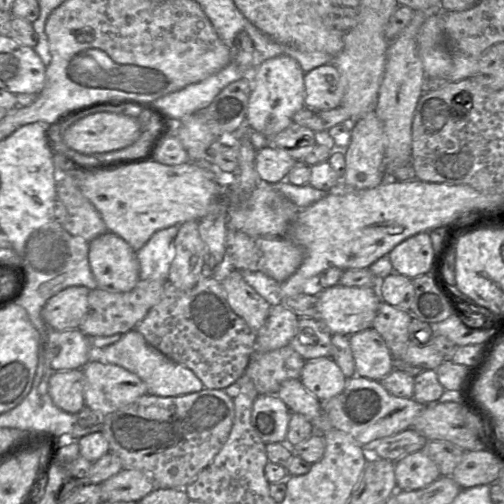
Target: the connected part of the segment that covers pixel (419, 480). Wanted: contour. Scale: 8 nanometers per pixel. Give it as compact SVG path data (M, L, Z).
M424 451L414 452L395 462L397 490L420 490L440 476L438 466Z

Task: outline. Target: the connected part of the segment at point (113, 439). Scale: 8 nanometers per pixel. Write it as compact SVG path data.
M204 388L180 396L162 397L146 393L114 412L102 416L109 451L119 457L123 469L144 472L155 482L155 488L184 489L206 468L221 450L234 420L233 398L224 389Z

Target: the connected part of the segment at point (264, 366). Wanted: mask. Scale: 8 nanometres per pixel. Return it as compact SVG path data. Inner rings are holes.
M288 344L272 351L255 351L244 374L253 381L259 395L277 395L285 380L300 378L305 362Z

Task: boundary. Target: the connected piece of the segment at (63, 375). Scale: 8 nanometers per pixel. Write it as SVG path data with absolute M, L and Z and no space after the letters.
M83 370L55 371L49 379L48 392L57 407L78 413L85 406Z

